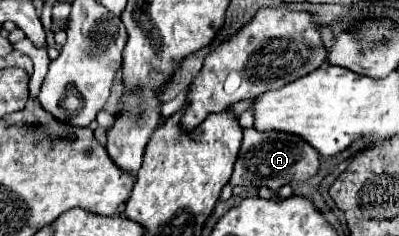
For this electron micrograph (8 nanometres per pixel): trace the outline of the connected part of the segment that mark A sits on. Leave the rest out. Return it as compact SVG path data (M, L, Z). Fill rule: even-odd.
M246 128L242 150L234 164L234 174L230 178L230 184L232 186L268 186L270 190L278 192L282 184L288 184L292 180L312 178L318 172L318 166L320 166L320 154L310 144L306 144L304 138L290 132L280 132L280 130L258 132L256 128Z

